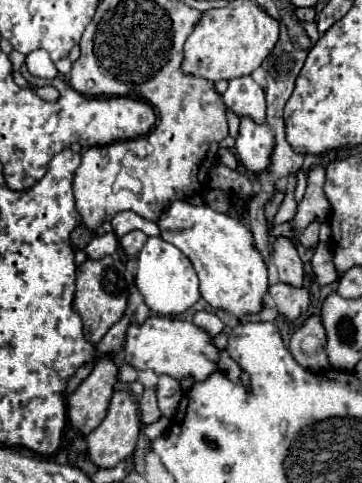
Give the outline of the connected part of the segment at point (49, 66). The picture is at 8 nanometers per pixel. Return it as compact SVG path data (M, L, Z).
M36 49L26 57L26 67L34 77L42 77L42 79L54 79L58 75L50 55L44 49Z

